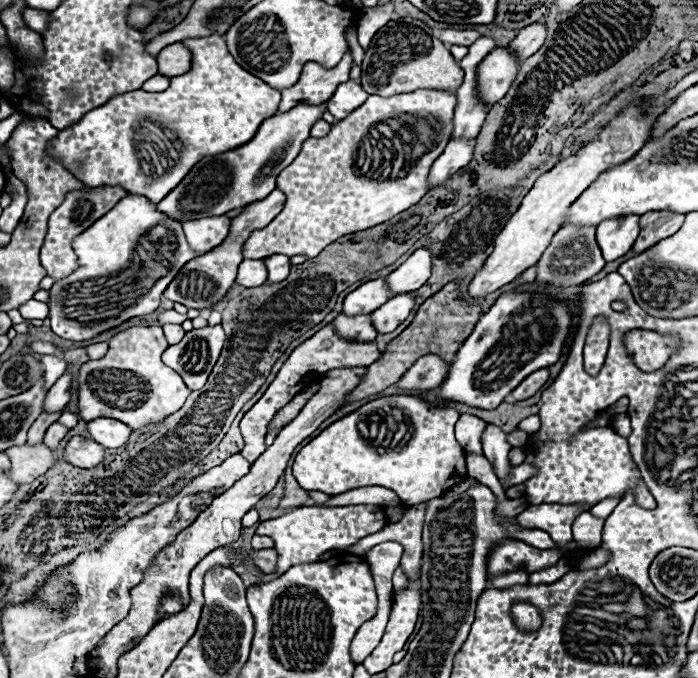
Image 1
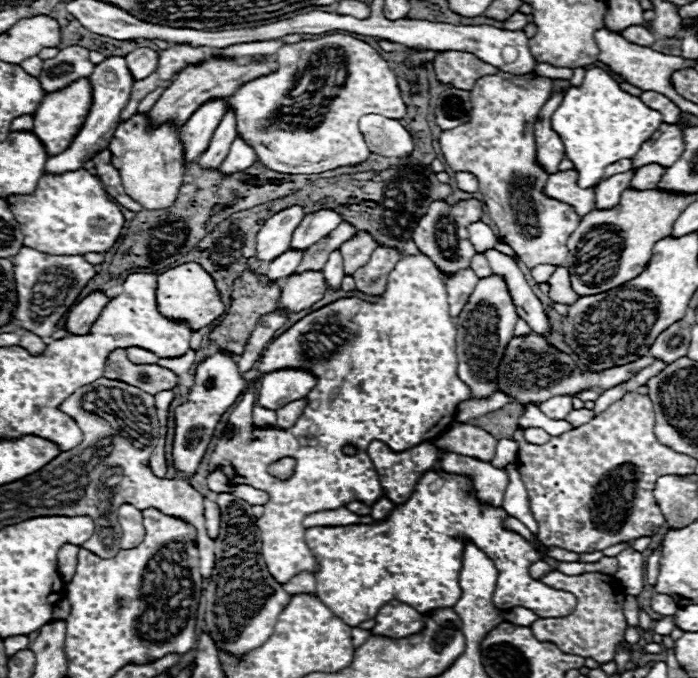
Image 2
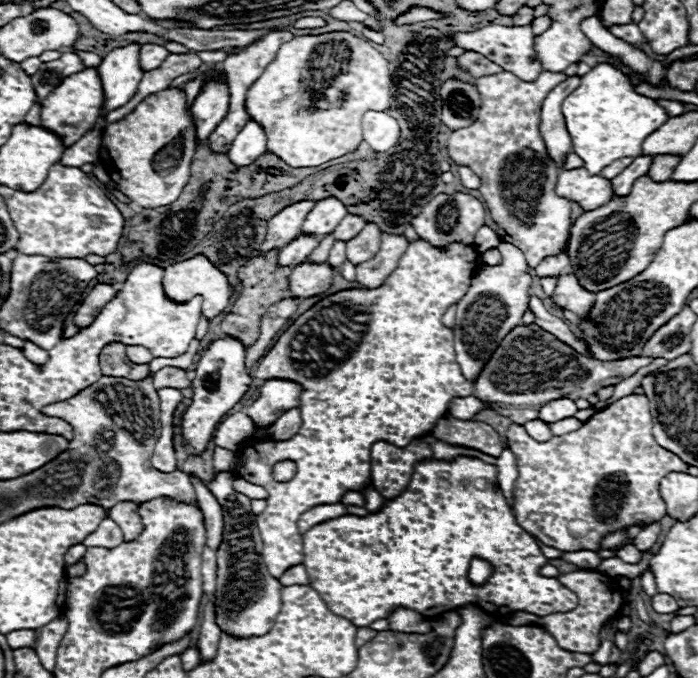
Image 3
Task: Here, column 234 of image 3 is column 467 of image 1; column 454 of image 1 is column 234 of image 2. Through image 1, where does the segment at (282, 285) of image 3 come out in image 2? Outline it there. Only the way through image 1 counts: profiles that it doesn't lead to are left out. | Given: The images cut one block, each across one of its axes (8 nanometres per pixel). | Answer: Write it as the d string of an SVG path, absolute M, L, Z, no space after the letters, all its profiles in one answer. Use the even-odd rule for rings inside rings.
M246 270L242 274L242 278L238 278L234 282L232 288L234 288L234 292L232 292L230 310L226 312L224 320L210 332L210 338L218 344L218 348L222 348L226 352L232 352L234 356L240 356L244 352L244 346L246 346L256 322L260 320L260 316L272 312L278 306L278 300L280 300L280 294L282 294L282 286L280 286L280 280L262 282L262 280L258 280L258 276L254 272Z

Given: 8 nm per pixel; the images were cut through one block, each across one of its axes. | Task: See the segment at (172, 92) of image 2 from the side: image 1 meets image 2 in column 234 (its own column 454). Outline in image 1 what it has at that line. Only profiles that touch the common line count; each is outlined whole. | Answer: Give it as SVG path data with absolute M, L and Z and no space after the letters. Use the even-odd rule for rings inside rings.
M398 18L382 26L370 42L370 48L362 60L362 88L368 94L394 96L414 92L418 88L428 90L450 90L456 92L464 78L462 68L454 62L452 54L444 44L430 36L426 22L416 18Z

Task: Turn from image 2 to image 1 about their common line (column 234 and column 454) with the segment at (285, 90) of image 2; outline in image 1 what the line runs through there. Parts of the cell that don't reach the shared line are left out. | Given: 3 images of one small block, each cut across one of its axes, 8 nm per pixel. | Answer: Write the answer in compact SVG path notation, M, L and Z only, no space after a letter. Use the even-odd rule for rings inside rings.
M416 90L410 94L396 94L388 98L370 96L360 108L356 108L356 112L332 124L330 132L324 138L308 138L302 144L302 150L296 160L288 168L284 168L276 178L276 186L286 194L284 210L266 228L252 232L252 236L244 244L244 256L258 260L268 258L272 254L304 254L308 258L314 258L338 238L378 226L390 220L392 216L404 212L406 208L414 206L428 192L430 168L450 142L452 116L456 104L456 92L448 90Z

